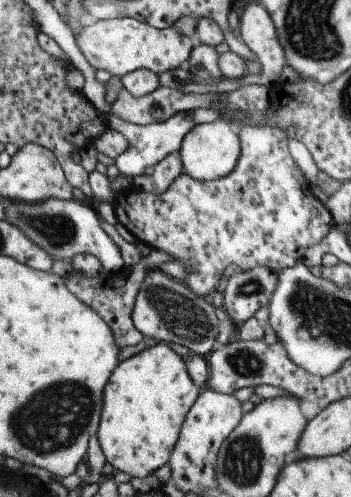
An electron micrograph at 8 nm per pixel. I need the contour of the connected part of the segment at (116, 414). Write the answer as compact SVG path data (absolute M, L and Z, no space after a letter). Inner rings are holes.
M159 343L116 366L104 390L102 418L96 434L105 460L114 467L114 472L124 472L133 478L146 478L169 462L184 420L202 393L202 389L188 375L185 362L186 358L172 351L168 344Z

